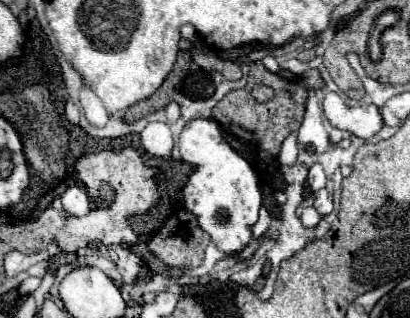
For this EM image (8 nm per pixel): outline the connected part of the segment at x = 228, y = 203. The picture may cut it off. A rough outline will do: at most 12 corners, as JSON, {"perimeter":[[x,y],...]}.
{"perimeter":[[198,118],[180,134],[184,206],[224,254],[252,242],[258,172]]}

